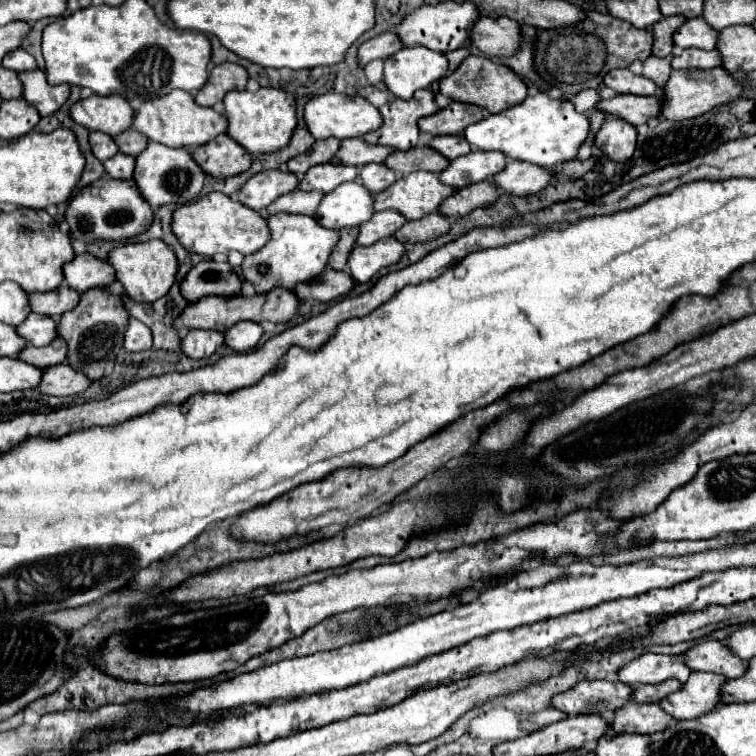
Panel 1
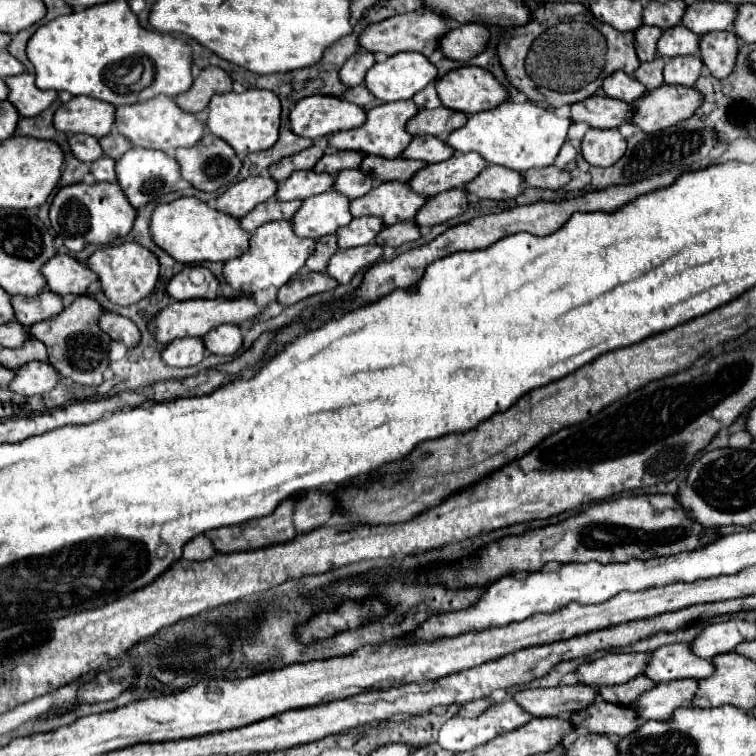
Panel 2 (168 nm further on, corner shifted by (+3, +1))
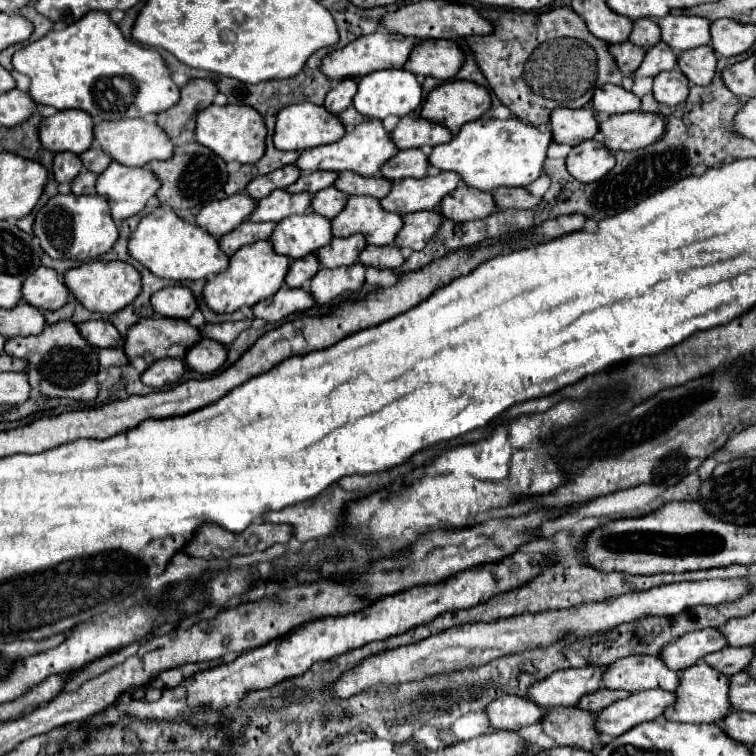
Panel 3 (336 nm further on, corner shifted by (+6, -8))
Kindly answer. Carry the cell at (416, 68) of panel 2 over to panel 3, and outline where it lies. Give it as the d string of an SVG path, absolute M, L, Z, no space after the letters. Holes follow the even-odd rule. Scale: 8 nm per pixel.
M377 70L357 80L357 94L353 106L359 114L367 118L387 118L387 116L407 116L421 104L421 84L419 80L405 70Z

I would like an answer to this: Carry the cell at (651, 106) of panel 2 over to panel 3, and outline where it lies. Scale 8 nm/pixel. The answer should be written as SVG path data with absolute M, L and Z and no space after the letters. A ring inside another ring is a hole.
M635 112L635 114L617 114L609 116L599 122L599 134L603 134L603 144L609 152L619 152L619 150L637 150L653 144L659 140L661 132L665 132L665 118L657 114L645 114L645 112Z

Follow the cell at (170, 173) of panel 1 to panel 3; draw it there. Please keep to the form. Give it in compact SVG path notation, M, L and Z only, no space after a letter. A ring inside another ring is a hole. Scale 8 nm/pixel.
M111 162L97 178L97 194L109 202L115 222L139 214L157 188L159 182L149 168L125 168L117 162Z

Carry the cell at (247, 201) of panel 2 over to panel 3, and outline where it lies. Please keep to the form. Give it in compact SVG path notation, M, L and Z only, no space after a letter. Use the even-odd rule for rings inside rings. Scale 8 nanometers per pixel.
M233 194L223 200L209 202L201 208L201 212L195 216L195 224L209 232L215 238L221 238L223 234L235 230L241 222L247 220L247 216L253 212L255 202L249 200L245 194Z

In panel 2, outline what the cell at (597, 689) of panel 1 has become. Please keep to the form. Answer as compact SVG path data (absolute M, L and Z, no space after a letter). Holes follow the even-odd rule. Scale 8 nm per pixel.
M560 685L554 689L524 689L514 695L534 717L558 717L558 713L576 713L590 707L598 699L598 689L592 685Z

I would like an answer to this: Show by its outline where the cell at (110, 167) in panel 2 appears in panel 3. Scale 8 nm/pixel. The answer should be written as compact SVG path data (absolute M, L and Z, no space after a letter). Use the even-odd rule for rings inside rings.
M79 172L71 184L71 194L95 194L95 182L97 176L93 176L93 172Z

